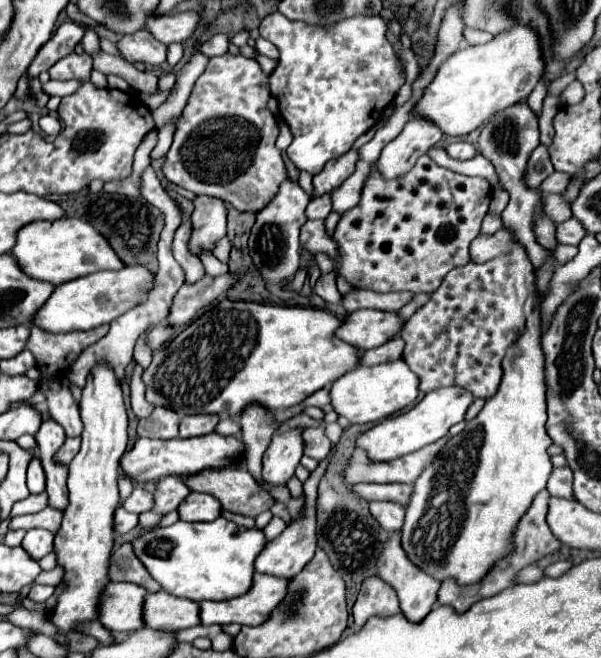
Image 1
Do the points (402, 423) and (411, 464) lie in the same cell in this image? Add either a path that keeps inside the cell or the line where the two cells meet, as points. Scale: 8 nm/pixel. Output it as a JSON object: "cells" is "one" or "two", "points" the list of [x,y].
{"cells":"two","points":[[356,448],[364,450],[367,453],[368,459],[373,462],[386,462],[412,454],[446,437]]}

